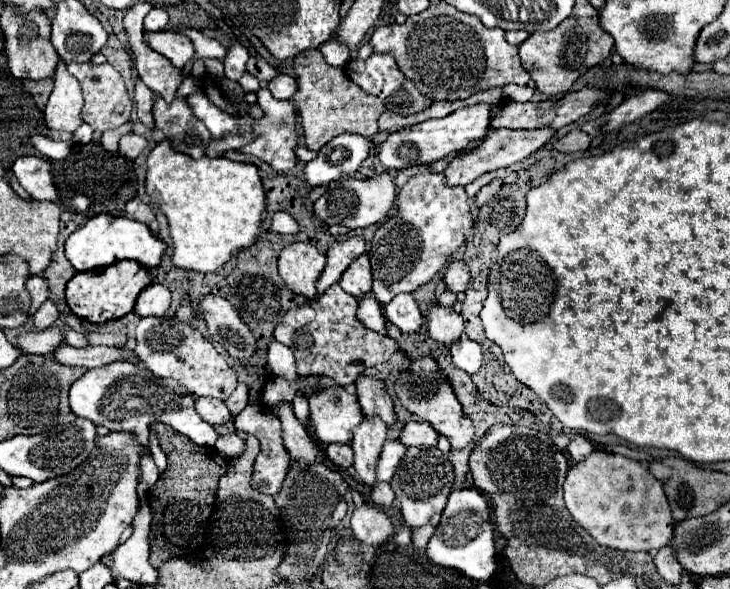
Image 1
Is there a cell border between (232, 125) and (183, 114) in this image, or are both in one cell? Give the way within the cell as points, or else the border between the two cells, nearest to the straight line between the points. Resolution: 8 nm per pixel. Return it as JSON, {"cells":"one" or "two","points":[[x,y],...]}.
{"cells":"two","points":[[187,98],[189,105],[193,108],[195,117],[203,121],[208,132],[211,132],[212,138]]}

